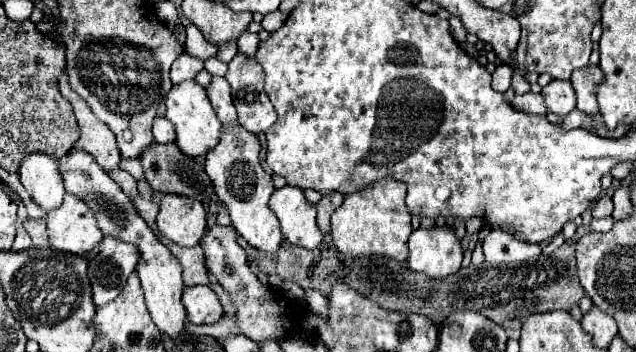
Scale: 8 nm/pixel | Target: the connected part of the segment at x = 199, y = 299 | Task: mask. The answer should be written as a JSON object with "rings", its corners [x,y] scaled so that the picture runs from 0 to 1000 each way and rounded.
{"rings":[[[324,810],[292,815],[286,832],[286,861],[292,872],[299,918],[305,918],[305,923],[340,918],[352,889],[340,832]]]}

